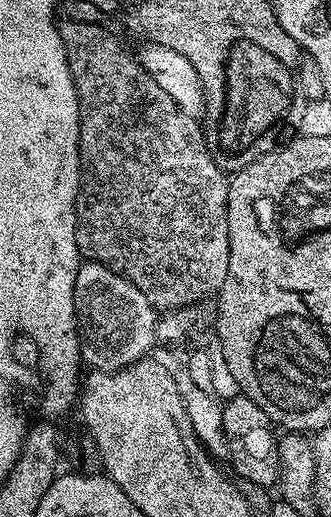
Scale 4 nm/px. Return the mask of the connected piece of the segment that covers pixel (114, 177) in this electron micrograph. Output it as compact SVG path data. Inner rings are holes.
M62 19L59 24L63 38L63 50L67 54L67 62L71 70L71 78L75 82L75 90L79 98L79 114L81 115L81 189L77 195L77 225L75 226L75 242L86 261L107 266L113 272L125 276L144 296L153 303L157 310L185 310L188 304L197 304L220 292L227 278L227 262L229 261L229 235L227 234L227 194L229 180L226 173L211 158L209 148L205 144L205 134L198 117L183 114L179 106L143 70L137 61L134 49L128 48L113 32L108 32L105 24L84 24L78 20Z

